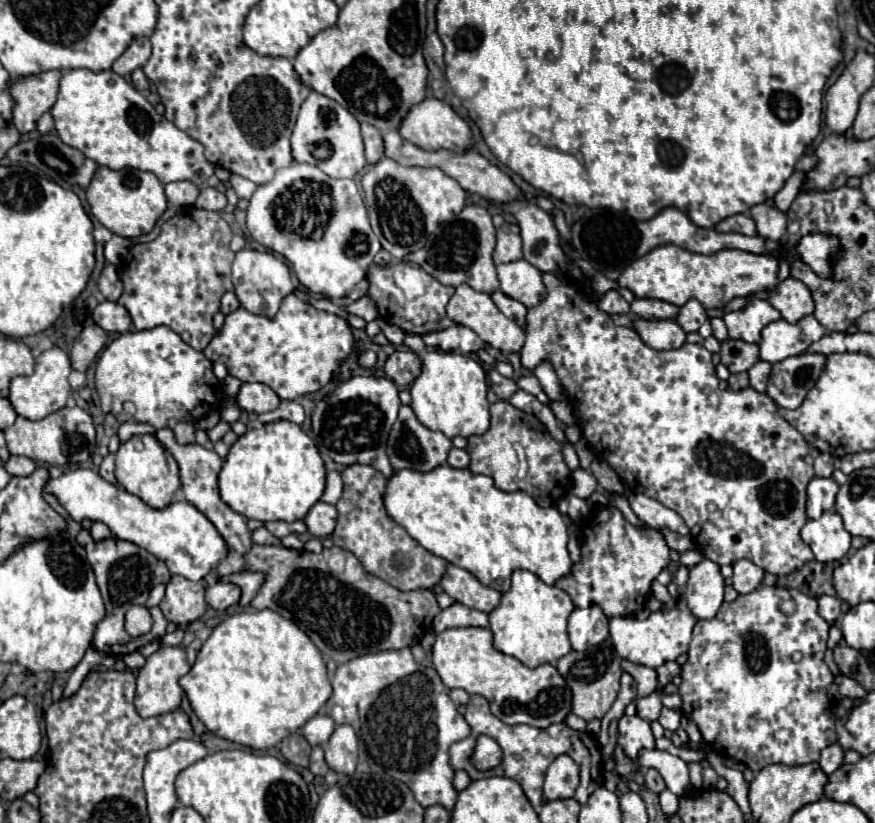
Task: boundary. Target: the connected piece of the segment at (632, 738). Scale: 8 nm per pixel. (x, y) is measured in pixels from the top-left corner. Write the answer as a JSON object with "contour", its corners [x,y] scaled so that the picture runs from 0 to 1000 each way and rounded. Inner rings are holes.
{"contour":[[[712,870],[707,875],[707,906],[719,921],[728,921],[733,909],[749,909],[749,897],[742,877],[726,870]]]}

